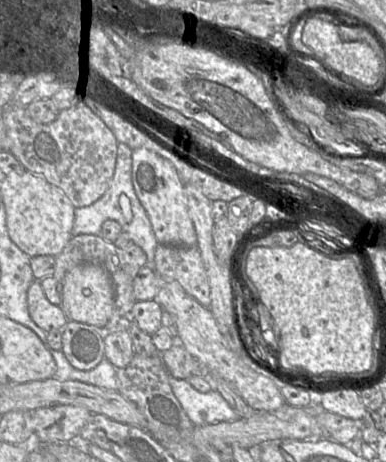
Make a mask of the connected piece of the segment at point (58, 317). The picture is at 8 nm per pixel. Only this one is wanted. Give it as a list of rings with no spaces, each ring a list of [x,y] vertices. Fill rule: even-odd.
[[[34,280],[27,291],[28,311],[31,319],[45,332],[63,329],[68,319],[59,305],[53,305],[46,298],[39,280]]]

